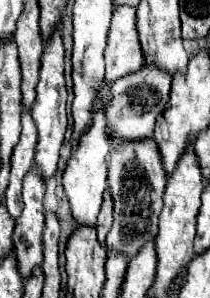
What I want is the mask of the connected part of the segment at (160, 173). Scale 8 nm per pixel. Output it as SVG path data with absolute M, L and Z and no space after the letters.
M153 138L119 142L113 146L109 160L109 188L115 200L115 222L105 242L107 248L127 252L131 258L145 242L157 234L157 218L161 212L161 196L165 192L165 184L167 172Z

